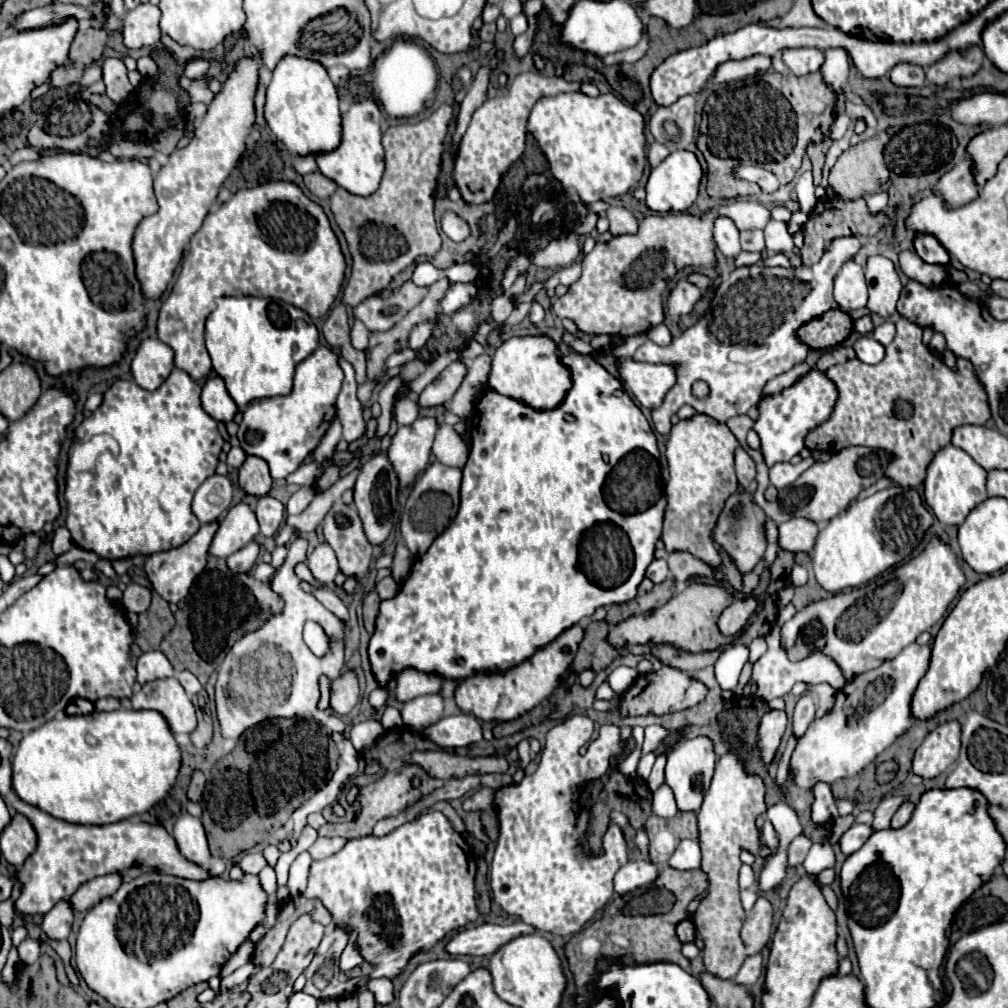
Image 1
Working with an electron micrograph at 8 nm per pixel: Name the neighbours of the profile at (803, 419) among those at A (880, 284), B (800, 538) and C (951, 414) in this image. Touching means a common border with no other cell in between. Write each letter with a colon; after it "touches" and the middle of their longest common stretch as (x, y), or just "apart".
A: apart
B: apart
C: touches (832, 409)

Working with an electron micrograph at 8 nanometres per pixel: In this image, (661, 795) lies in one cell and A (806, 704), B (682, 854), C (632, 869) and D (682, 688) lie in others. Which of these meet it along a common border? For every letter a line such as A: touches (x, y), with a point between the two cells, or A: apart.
A: apart
B: apart
C: apart
D: apart

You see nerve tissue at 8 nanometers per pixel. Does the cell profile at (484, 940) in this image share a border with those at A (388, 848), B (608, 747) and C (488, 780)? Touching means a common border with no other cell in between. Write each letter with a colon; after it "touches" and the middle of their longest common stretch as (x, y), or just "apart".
A: touches (455, 931)
B: touches (526, 922)
C: apart

